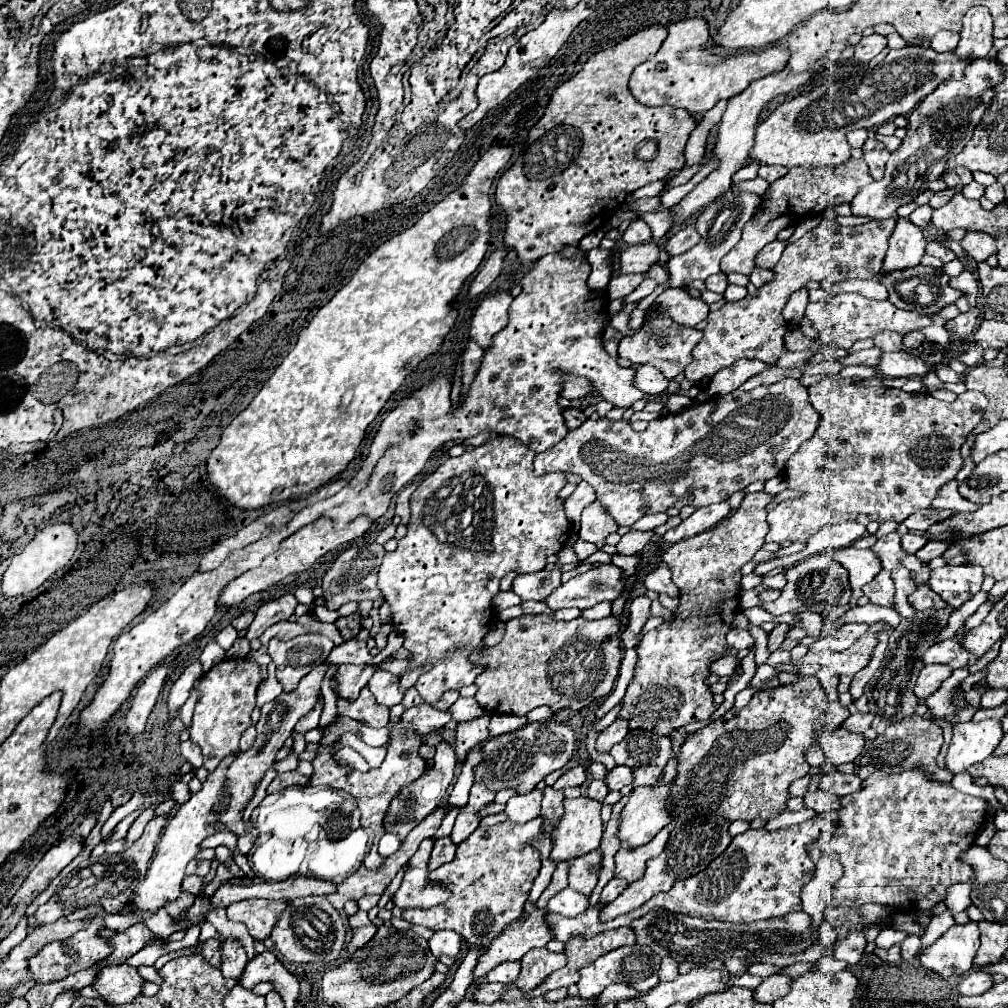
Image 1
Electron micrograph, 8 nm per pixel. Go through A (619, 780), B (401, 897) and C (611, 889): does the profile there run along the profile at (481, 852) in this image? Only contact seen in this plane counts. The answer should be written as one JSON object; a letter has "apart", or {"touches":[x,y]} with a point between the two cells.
{"A":"apart","B":{"touches":[437,903]},"C":"apart"}

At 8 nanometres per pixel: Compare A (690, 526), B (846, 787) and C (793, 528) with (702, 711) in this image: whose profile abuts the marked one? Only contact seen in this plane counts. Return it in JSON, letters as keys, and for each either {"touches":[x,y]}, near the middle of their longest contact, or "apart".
{"A":{"touches":[702,531]},"B":"apart","C":{"touches":[767,526]}}

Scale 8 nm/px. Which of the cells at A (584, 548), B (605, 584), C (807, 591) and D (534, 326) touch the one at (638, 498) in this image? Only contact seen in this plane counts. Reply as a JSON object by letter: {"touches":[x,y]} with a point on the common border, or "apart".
{"A":"apart","B":"apart","C":"apart","D":{"touches":[553,445]}}

